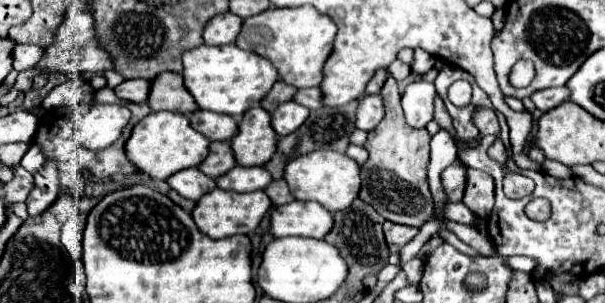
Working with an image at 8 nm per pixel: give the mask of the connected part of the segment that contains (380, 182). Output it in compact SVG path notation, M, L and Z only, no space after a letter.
M393 76L387 78L385 86L381 88L381 96L383 96L383 106L385 106L385 116L383 120L367 134L367 142L365 142L365 150L369 152L369 160L361 166L361 192L359 198L367 204L371 204L385 220L391 220L395 224L407 224L407 226L423 226L431 214L433 214L433 196L427 184L427 164L429 164L429 132L425 128L411 128L405 122L403 110L401 110L401 96L397 92L397 82Z

